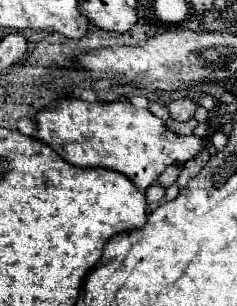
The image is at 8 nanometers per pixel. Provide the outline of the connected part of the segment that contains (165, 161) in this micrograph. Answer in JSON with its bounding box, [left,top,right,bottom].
[36,97,202,191]

